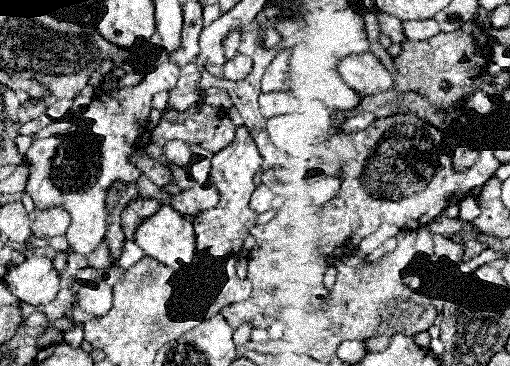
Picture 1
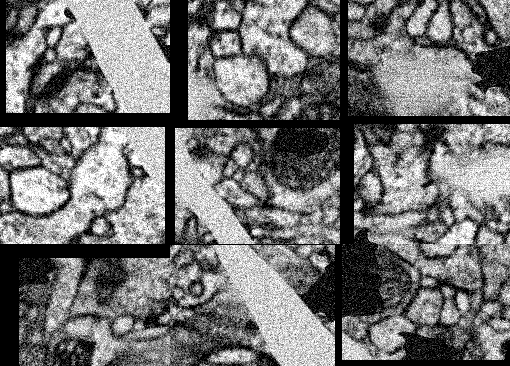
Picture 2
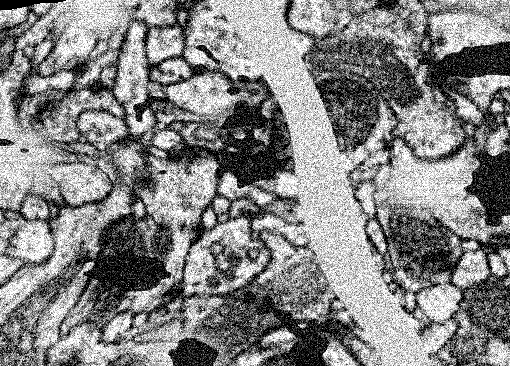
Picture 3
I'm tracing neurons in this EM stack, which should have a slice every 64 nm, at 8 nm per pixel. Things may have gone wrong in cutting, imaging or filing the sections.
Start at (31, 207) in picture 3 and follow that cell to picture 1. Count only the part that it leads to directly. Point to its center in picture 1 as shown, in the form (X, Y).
(132, 254)

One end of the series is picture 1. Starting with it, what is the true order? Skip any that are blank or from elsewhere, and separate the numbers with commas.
1, 2, 3

